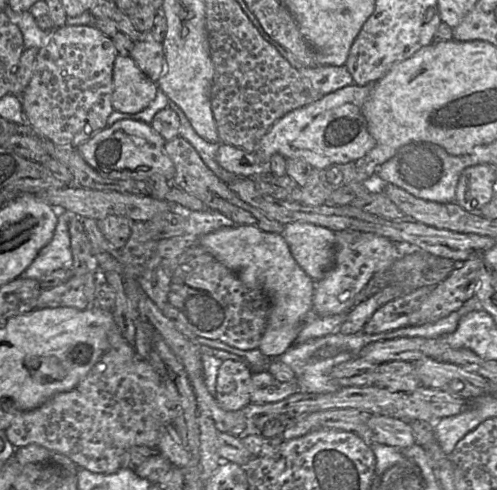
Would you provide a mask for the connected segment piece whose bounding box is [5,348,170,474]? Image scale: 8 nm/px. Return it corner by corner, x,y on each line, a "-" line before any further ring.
109,348
74,389
52,396
35,409
19,412
5,434
16,448
37,444
67,456
79,468
112,474
123,467
123,455
130,447
157,448
160,428
167,423
170,423
170,410
165,389
148,360
122,356

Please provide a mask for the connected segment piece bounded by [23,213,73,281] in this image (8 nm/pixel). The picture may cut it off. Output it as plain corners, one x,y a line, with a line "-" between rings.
59,213
52,240
40,251
23,277
40,281
58,269
72,269
73,256
66,213

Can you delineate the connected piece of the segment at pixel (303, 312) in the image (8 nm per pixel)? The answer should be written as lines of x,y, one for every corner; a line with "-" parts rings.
253,225
222,227
202,236
198,244
207,250
215,259
234,272
242,283
250,289
261,289
269,301
269,313
259,349
269,359
284,354
292,347
307,322
307,316
313,309
314,281
297,264
282,234
265,232

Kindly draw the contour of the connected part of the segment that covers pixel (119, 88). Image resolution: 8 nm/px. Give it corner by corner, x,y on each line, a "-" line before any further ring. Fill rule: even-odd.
118,54
113,67
114,110
138,113
156,97
158,84
147,77
131,56

